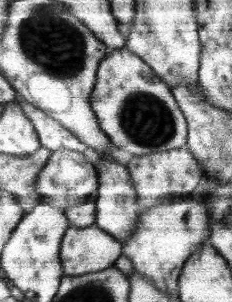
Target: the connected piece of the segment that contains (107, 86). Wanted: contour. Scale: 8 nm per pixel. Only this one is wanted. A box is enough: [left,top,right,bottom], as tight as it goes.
[89,46,187,156]

